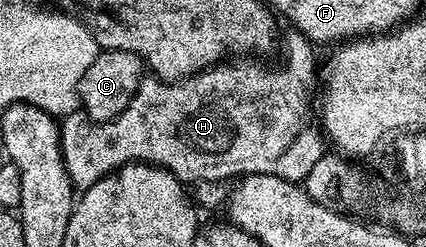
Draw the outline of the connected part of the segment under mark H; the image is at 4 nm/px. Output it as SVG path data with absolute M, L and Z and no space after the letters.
M290 31L287 37L285 34L284 45L285 41L286 54L282 57L282 66L280 66L279 69L269 69L268 66L261 65L258 61L253 61L253 59L258 60L253 56L242 55L239 61L227 60L225 63L219 63L209 69L203 69L202 72L197 73L194 77L187 77L185 81L167 83L158 80L158 78L153 75L146 75L143 76L142 81L139 83L132 103L128 103L128 107L120 115L116 115L116 119L112 119L111 121L86 120L83 114L78 111L61 118L62 154L64 155L66 170L70 176L70 182L74 184L75 190L84 191L88 187L95 185L101 177L107 177L110 173L114 173L117 169L122 168L123 165L131 163L160 165L162 168L168 170L169 173L173 173L174 176L183 183L189 183L189 181L191 181L191 183L200 181L221 181L226 183L229 182L229 177L238 179L243 175L253 175L256 173L276 176L282 180L295 183L305 182L308 171L312 171L312 167L316 167L316 163L324 156L324 149L322 149L322 141L324 145L323 134L321 132L318 134L312 126L306 125L306 108L310 105L310 92L312 92L313 89L315 92L316 86L320 81L320 61L314 58L315 46L312 44L310 38L304 36L302 33Z

